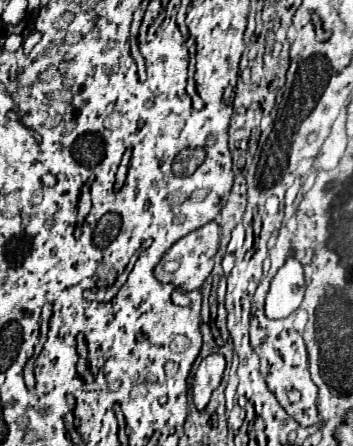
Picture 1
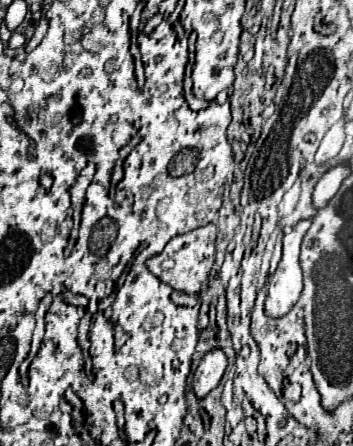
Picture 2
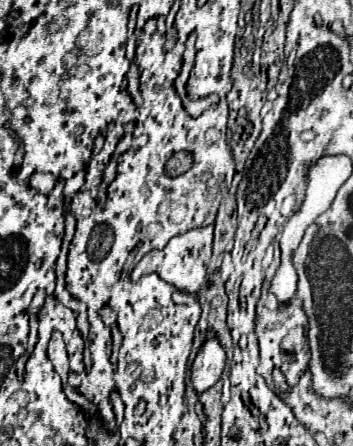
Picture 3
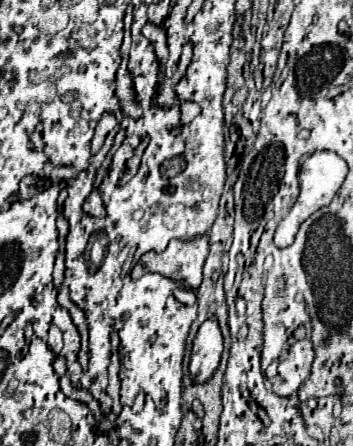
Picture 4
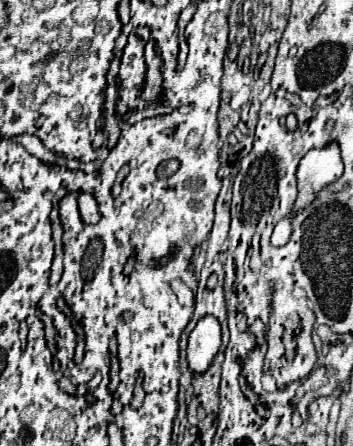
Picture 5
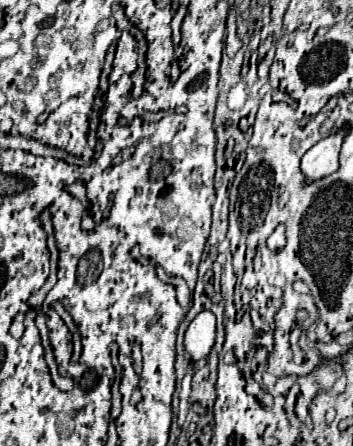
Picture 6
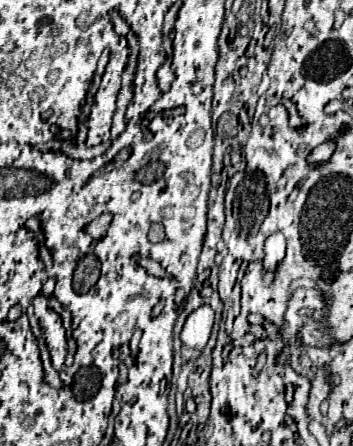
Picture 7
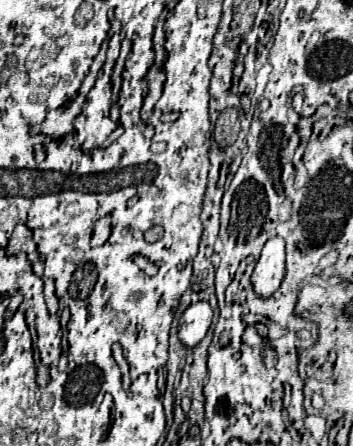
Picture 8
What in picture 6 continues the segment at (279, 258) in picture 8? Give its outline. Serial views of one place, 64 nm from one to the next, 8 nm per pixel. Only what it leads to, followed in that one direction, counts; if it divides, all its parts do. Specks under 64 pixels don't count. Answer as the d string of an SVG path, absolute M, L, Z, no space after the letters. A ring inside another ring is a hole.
M280 224L280 226L276 226L276 230L270 234L270 238L268 238L268 248L282 248L284 244L286 244L286 228L284 228L284 224Z

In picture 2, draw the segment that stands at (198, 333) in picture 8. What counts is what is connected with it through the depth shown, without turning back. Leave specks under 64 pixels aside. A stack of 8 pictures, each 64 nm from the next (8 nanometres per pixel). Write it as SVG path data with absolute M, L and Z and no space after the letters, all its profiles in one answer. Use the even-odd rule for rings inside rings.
M212 350L200 360L200 364L194 372L194 378L192 378L192 388L194 388L194 394L198 400L208 396L208 392L220 384L226 364L228 362L226 362L226 356L222 350Z

